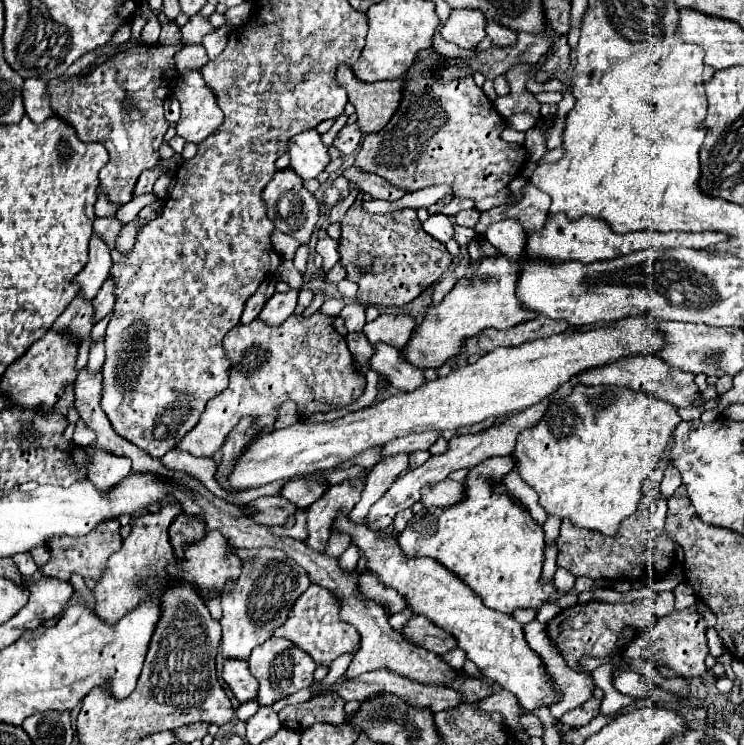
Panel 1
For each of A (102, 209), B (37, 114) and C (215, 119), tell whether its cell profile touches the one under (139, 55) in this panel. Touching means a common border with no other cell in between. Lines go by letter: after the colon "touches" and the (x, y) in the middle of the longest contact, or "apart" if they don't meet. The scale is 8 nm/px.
A: touches (109, 199)
B: touches (49, 99)
C: touches (176, 84)

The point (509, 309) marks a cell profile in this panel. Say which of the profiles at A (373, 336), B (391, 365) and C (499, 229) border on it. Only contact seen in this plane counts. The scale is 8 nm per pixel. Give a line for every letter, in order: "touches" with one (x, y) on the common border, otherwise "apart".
A: touches (408, 341)
B: touches (409, 361)
C: touches (508, 258)

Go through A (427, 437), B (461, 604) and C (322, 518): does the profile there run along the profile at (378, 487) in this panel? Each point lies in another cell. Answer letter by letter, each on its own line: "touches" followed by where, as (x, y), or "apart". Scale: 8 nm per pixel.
A: touches (396, 453)
B: touches (353, 521)
C: touches (360, 495)

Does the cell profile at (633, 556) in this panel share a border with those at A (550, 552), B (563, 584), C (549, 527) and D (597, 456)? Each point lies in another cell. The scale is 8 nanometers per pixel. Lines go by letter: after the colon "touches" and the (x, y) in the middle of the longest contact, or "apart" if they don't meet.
A: touches (557, 552)
B: touches (567, 570)
C: touches (559, 529)
D: touches (618, 524)

